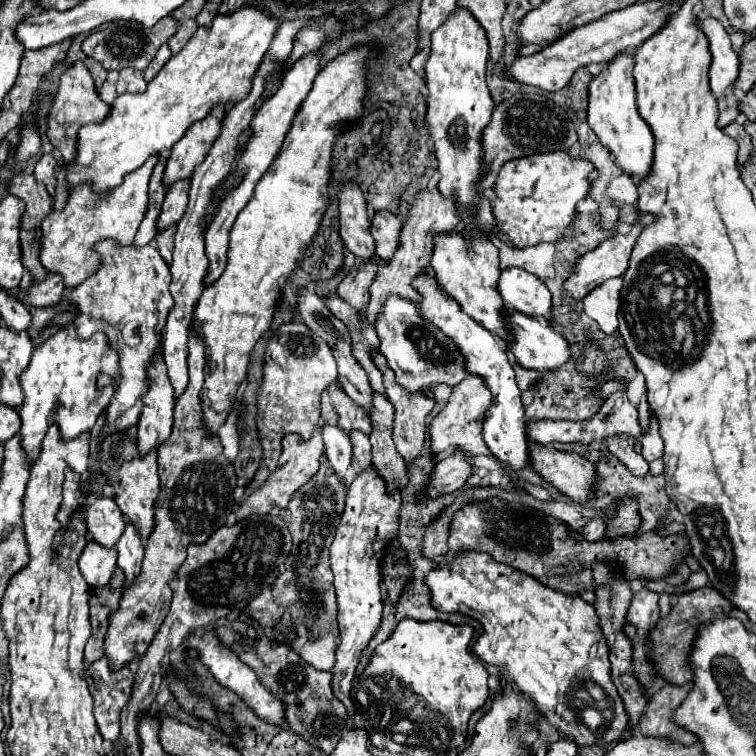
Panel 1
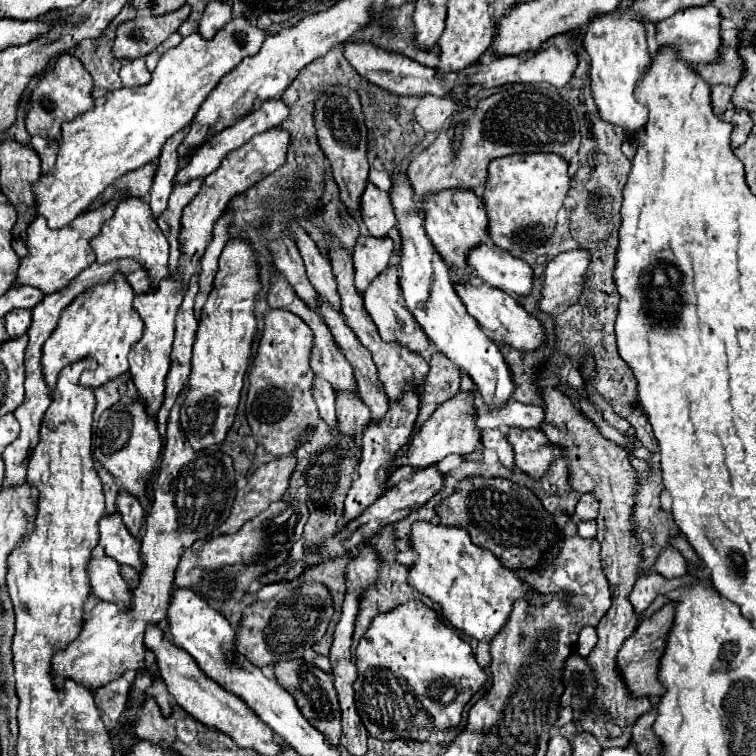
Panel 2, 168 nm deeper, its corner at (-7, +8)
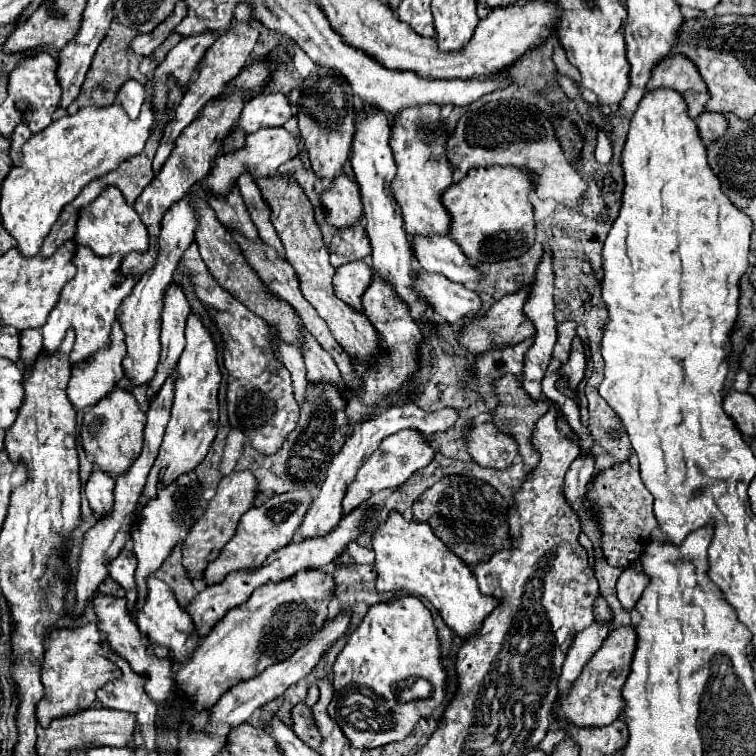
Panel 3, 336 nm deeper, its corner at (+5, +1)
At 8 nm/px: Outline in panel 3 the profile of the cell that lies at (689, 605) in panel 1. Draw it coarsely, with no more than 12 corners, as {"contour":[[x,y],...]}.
{"contour":[[616,627],[554,715],[604,727],[624,711],[636,629]]}

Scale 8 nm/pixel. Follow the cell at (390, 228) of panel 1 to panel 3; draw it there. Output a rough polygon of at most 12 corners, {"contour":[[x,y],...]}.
{"contour":[[346,175],[324,191],[326,221],[350,229],[362,221],[360,187]]}

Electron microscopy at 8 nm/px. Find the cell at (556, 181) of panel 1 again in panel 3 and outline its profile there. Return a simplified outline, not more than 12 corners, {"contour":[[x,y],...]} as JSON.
{"contour":[[474,167],[444,207],[474,261],[508,261],[536,237],[532,171]]}

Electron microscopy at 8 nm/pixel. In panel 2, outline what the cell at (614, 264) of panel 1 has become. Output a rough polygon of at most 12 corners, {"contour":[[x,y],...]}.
{"contour":[[568,250],[548,262],[538,308],[550,316],[576,304],[590,254]]}

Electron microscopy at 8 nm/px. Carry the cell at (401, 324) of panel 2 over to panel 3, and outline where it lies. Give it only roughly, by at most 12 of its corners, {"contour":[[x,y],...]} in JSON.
{"contour":[[366,261],[336,269],[334,291],[364,313],[362,295],[374,271]]}

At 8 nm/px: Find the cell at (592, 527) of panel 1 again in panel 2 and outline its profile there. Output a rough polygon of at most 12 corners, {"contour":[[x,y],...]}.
{"contour":[[594,492],[582,494],[576,504],[580,520],[594,520],[598,500]]}

